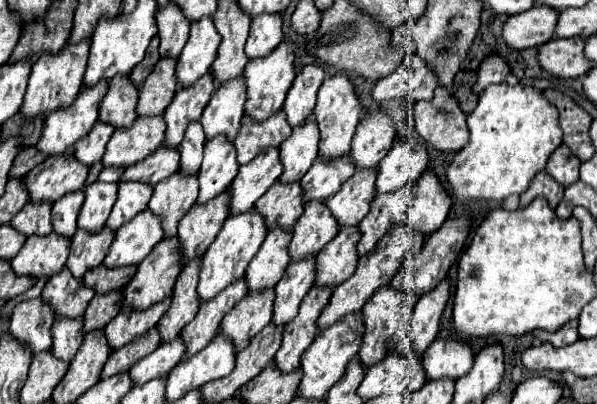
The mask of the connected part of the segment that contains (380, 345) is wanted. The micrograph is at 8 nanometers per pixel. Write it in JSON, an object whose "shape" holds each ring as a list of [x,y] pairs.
{"shape":[[[383,286],[379,288],[371,300],[363,306],[363,314],[365,314],[365,336],[363,336],[363,344],[361,344],[361,350],[359,350],[359,358],[363,362],[363,366],[371,366],[379,360],[383,360],[383,356],[387,354],[389,350],[389,344],[391,344],[391,336],[393,332],[397,330],[399,322],[411,314],[413,306],[417,302],[417,296],[415,292],[407,292],[407,290],[395,290],[393,286]]]}

